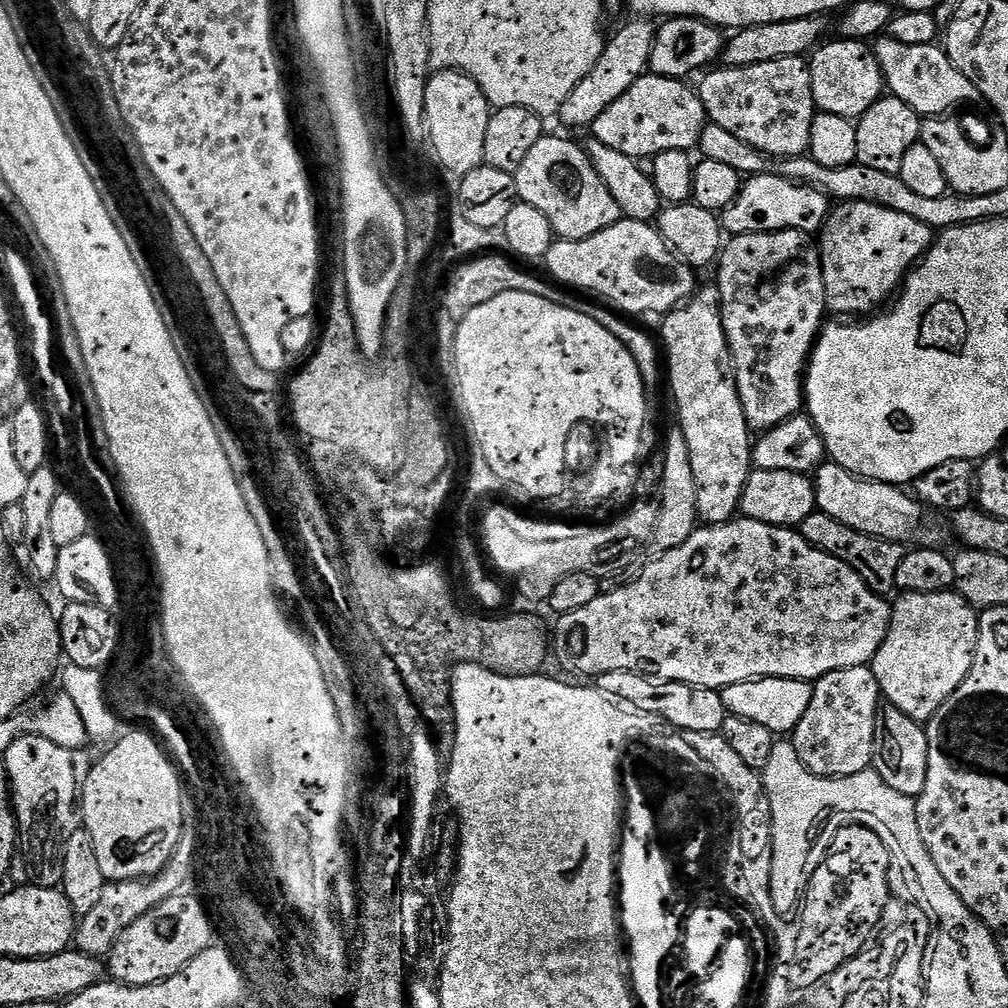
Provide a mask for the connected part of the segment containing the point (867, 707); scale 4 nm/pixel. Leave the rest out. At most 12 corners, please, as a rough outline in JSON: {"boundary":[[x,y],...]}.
{"boundary":[[871,667],[812,684],[790,733],[816,776],[869,771],[882,697]]}

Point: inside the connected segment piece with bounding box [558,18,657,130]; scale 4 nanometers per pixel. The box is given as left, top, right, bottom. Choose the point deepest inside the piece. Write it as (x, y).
(626, 55)

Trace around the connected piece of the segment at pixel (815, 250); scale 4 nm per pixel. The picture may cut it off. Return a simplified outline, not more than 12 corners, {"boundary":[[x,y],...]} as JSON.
{"boundary":[[798,230],[723,245],[720,293],[749,429],[806,404],[829,311]]}

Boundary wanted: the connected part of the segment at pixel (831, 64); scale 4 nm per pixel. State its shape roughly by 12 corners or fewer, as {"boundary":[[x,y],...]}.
{"boundary":[[836,38],[811,53],[820,112],[857,121],[885,95],[876,53]]}

